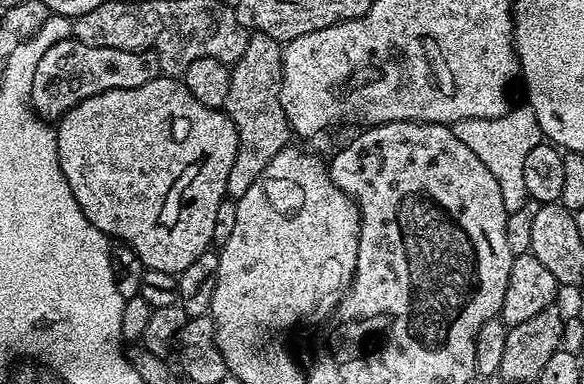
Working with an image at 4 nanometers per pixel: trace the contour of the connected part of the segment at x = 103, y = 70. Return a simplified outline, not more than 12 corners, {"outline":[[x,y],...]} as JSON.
{"outline":[[61,38],[39,53],[32,107],[59,118],[161,74],[156,52]]}

